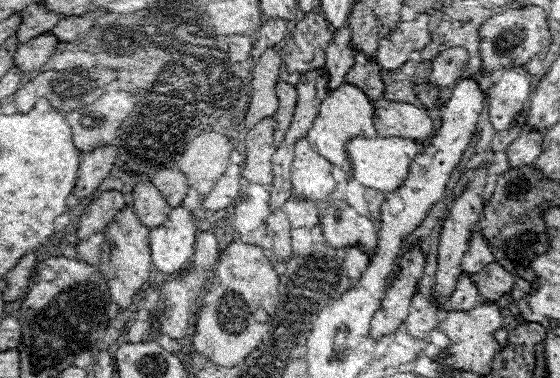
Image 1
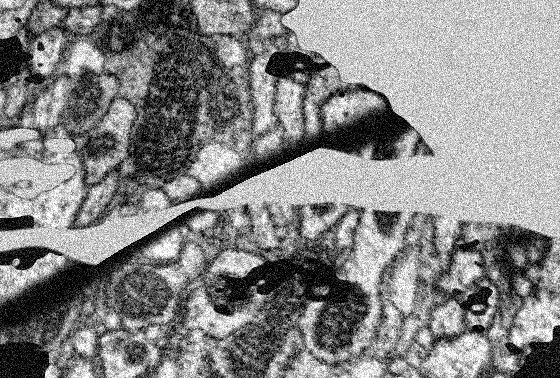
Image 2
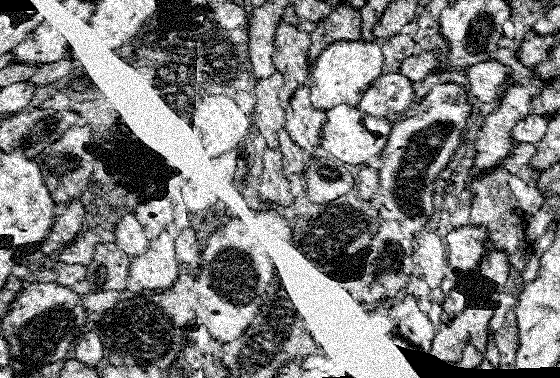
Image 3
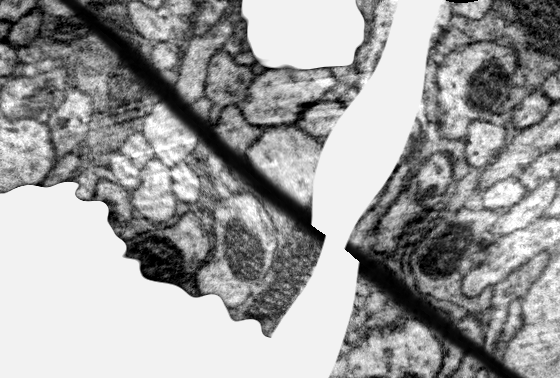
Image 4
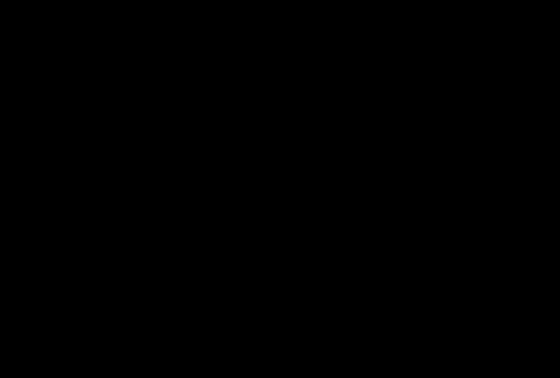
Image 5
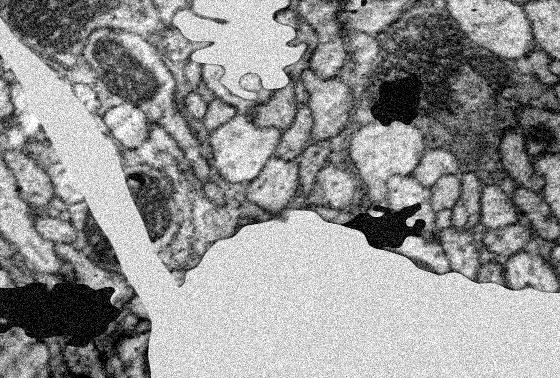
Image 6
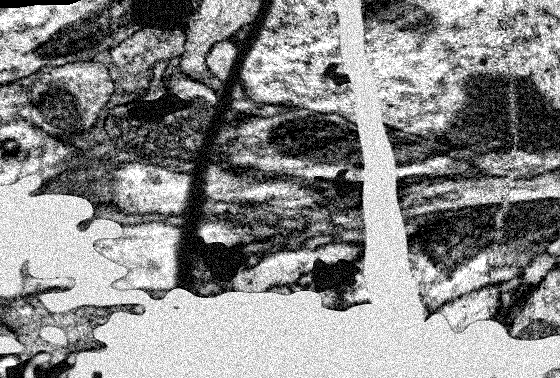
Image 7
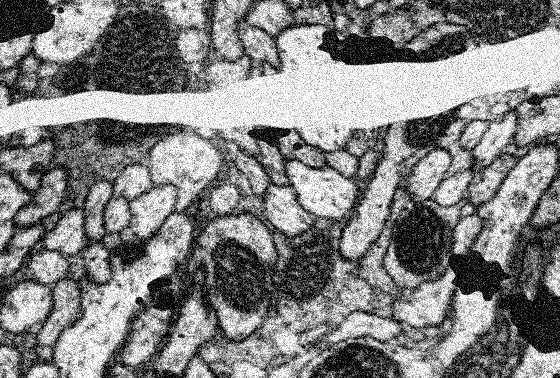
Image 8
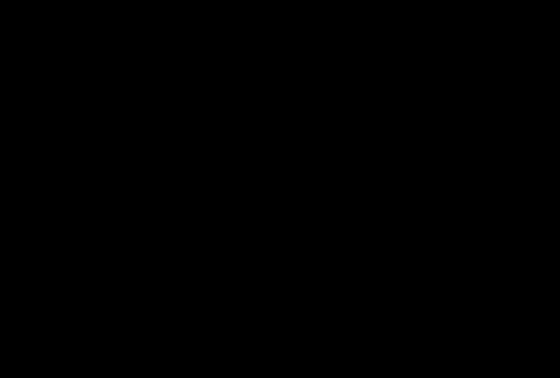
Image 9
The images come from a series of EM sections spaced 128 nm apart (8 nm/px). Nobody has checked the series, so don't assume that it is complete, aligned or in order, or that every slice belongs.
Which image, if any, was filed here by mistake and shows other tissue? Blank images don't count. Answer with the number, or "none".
7

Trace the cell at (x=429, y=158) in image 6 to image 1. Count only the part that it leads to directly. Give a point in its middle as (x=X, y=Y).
(x=172, y=182)

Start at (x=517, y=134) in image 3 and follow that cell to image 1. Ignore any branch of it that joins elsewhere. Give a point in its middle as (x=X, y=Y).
(x=522, y=152)

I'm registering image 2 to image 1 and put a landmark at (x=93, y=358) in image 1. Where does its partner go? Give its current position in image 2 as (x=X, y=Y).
(x=74, y=351)

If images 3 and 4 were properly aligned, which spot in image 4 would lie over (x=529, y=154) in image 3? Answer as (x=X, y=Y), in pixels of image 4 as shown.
(x=510, y=212)

